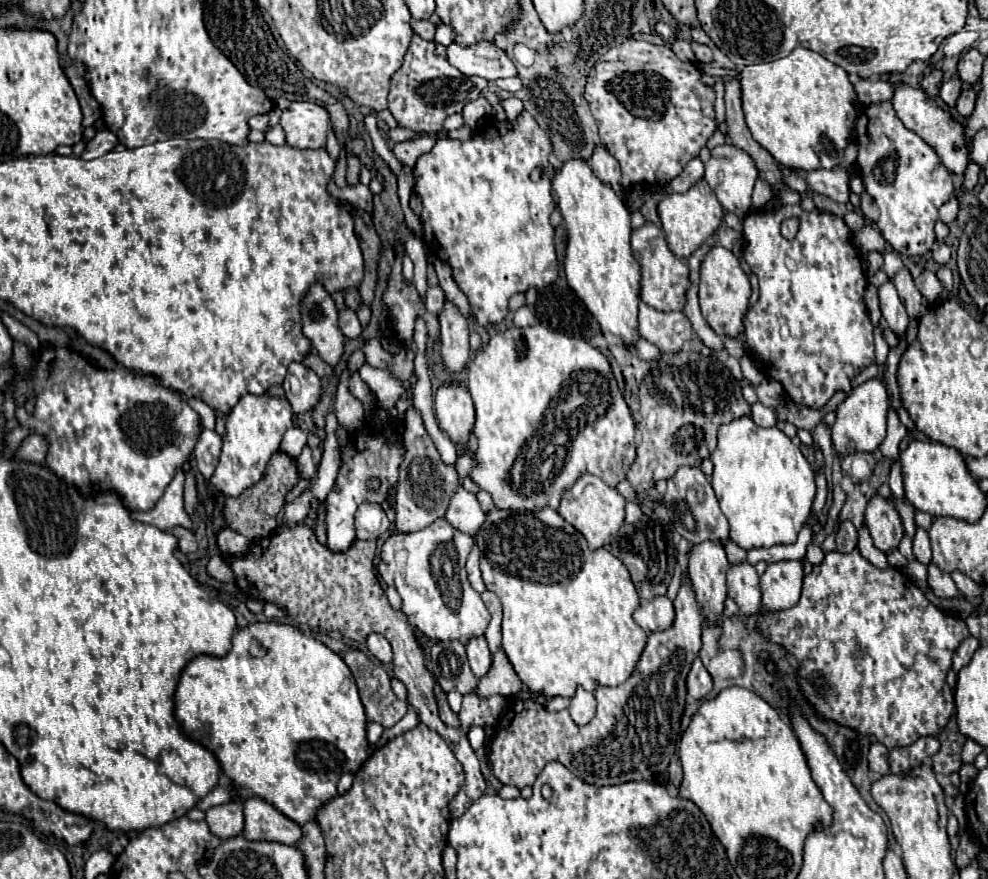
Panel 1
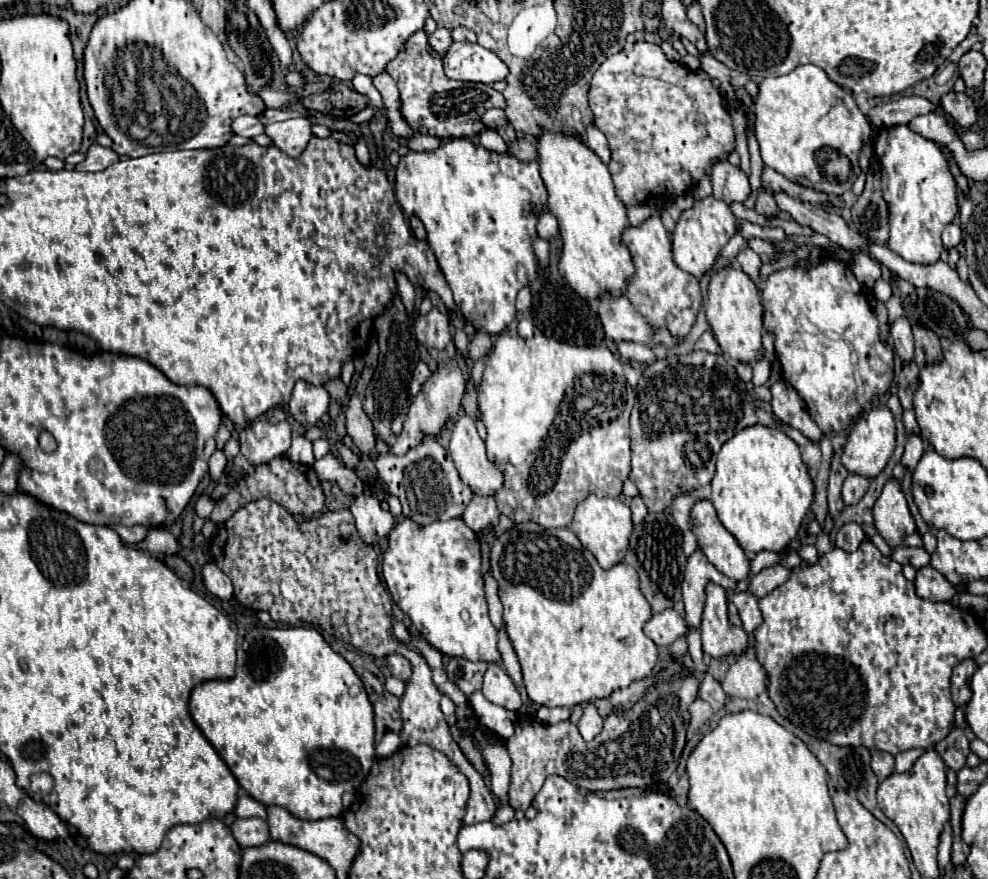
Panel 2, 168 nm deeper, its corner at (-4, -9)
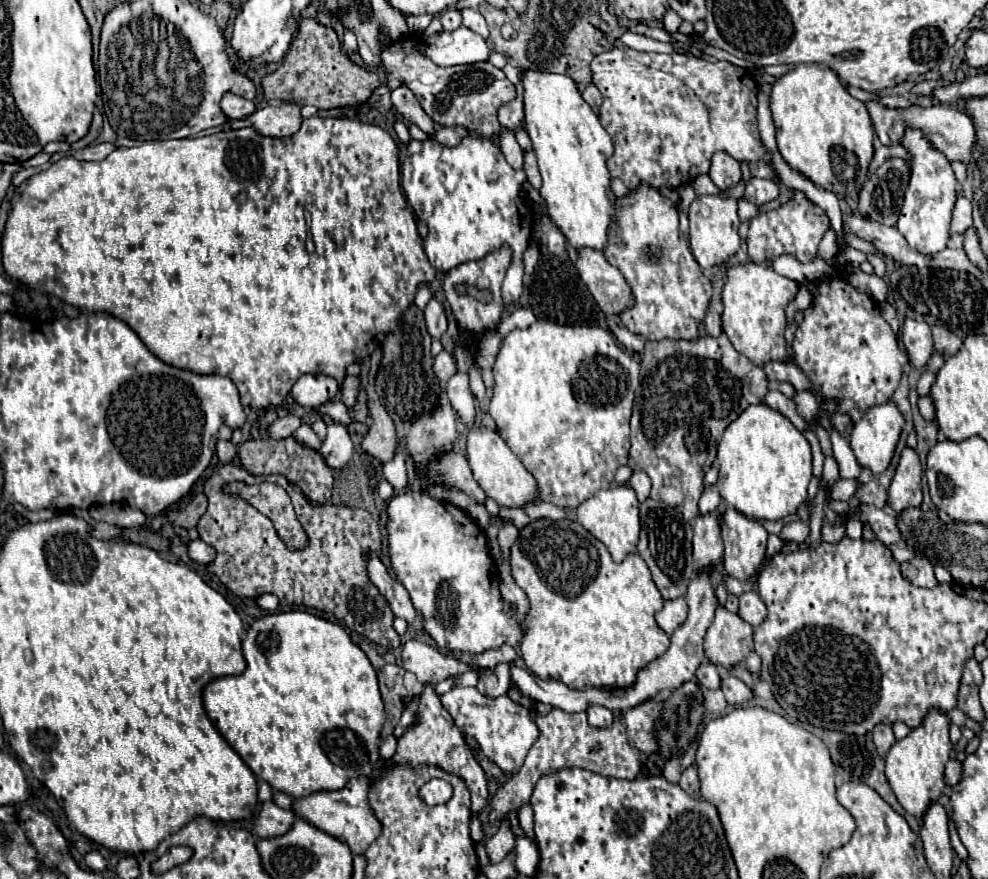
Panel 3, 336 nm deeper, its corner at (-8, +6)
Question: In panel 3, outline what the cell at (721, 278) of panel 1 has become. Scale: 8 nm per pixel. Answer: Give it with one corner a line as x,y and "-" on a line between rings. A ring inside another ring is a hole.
754,262
730,264
726,268
726,284
722,288
722,330
732,346
758,366
770,360
792,360
792,348
788,348
784,342
784,308
796,296
796,292
798,284
794,280
776,274
768,266

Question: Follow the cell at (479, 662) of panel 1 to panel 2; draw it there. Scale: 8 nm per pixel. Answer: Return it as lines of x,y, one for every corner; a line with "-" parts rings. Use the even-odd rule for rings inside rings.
490,663
490,671
486,671
486,675
484,675
482,695
490,703
496,703
510,711
518,711
522,707
520,693
516,691
512,679
496,663

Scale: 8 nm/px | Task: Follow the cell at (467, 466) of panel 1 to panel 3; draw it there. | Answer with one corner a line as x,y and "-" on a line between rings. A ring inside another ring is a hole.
474,426
466,436
466,454
476,482
482,486
486,496
494,498
500,506
516,506
520,508
524,502
536,498
536,480
522,466
522,462
514,456
508,444
500,438
500,434
488,426

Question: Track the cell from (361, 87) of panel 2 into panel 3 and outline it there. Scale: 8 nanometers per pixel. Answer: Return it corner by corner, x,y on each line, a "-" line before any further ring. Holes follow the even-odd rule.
344,24
344,36
342,36
342,48
344,48
344,52
346,54
352,54
352,52
356,52
358,50
358,44
356,44
356,36
346,28
346,24

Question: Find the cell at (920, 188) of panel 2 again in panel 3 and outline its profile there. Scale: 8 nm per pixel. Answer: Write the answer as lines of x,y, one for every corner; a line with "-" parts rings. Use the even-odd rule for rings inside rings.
906,128
900,144
908,150
910,158
906,160
910,164
910,184
904,194
902,210
898,216
898,232
906,238
908,246
922,254
936,254
946,248
948,242
948,228
950,228
950,214
954,208
954,202
958,198
956,192
956,176
942,152
936,148
930,148
930,140
918,132
918,128

